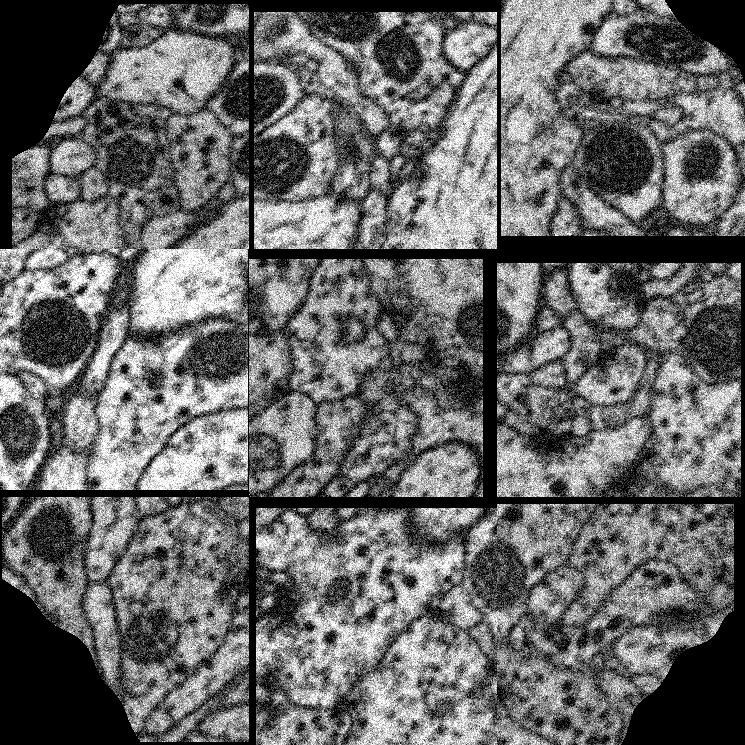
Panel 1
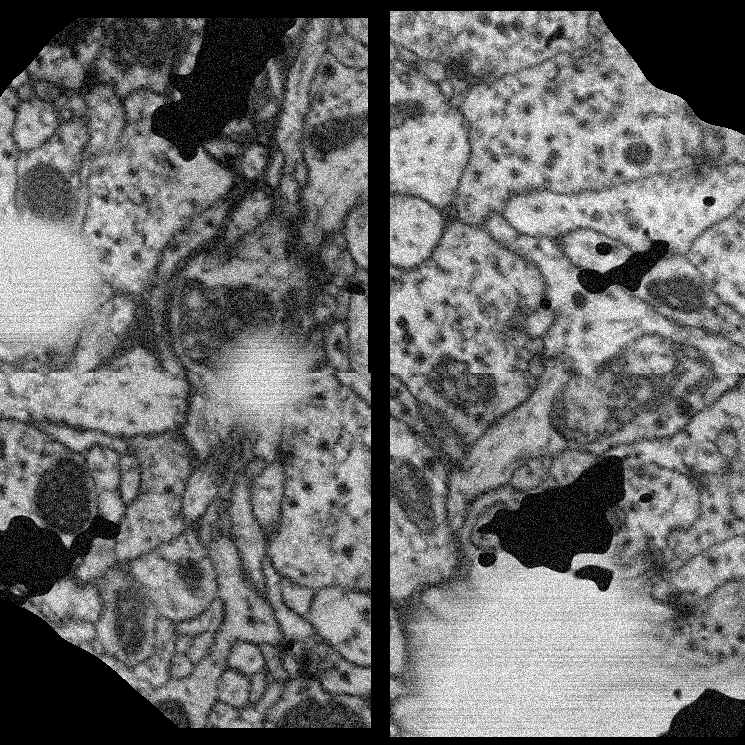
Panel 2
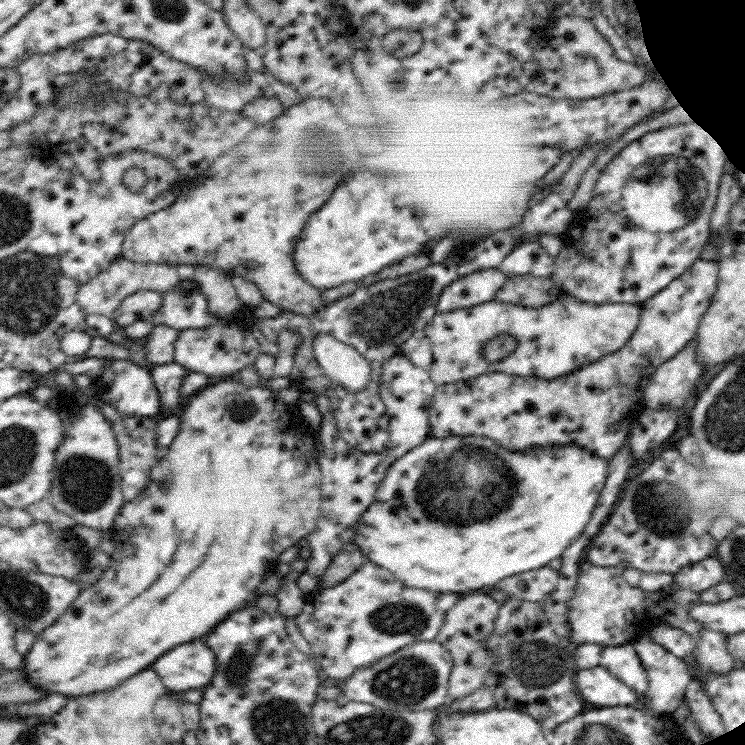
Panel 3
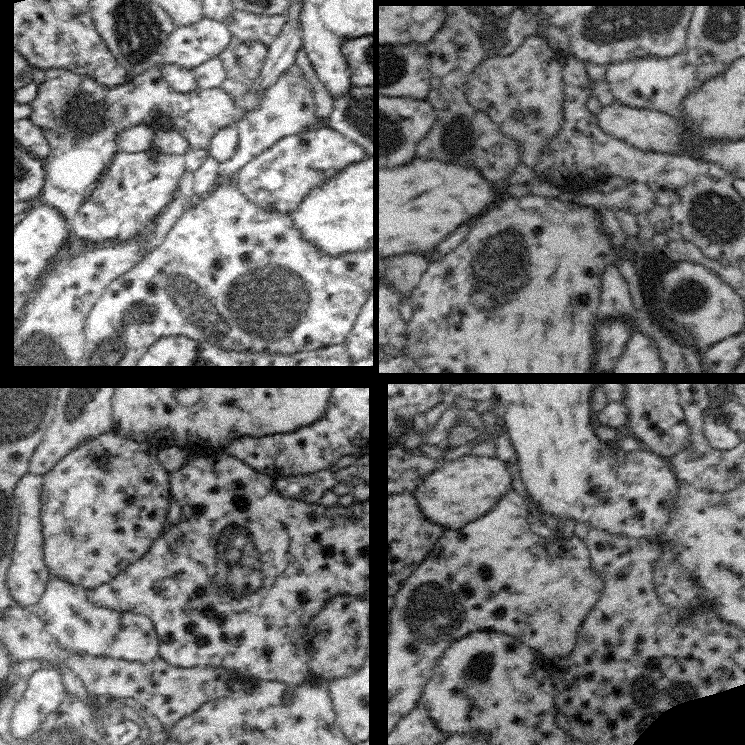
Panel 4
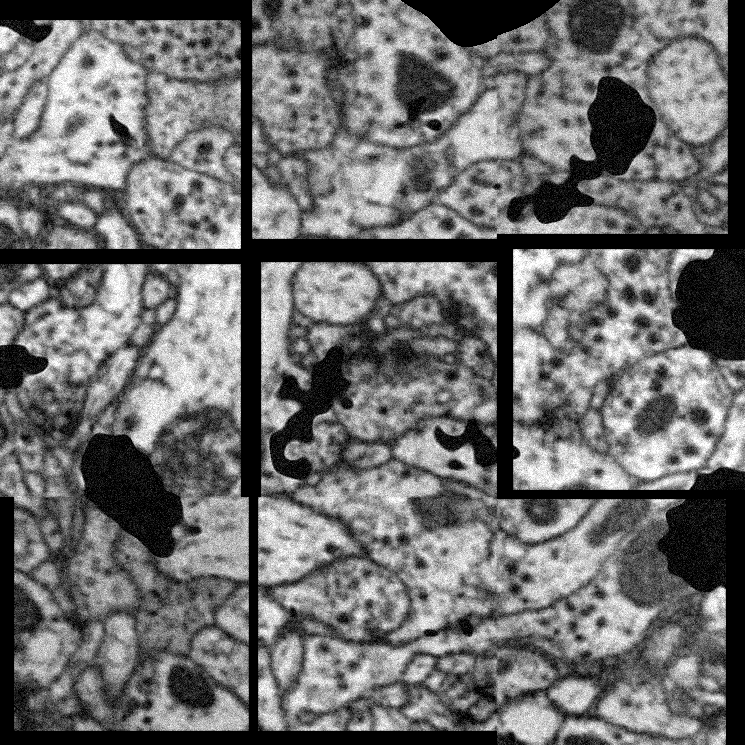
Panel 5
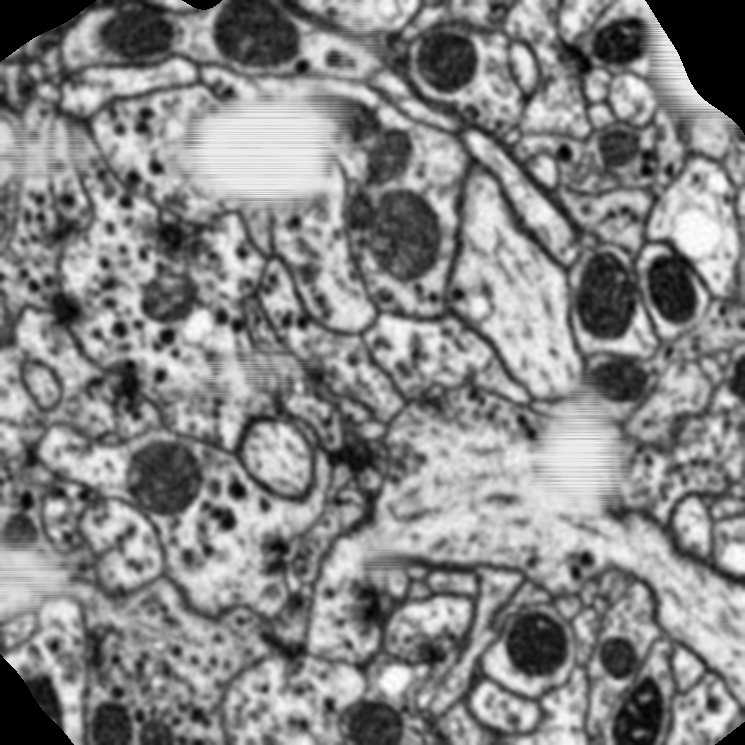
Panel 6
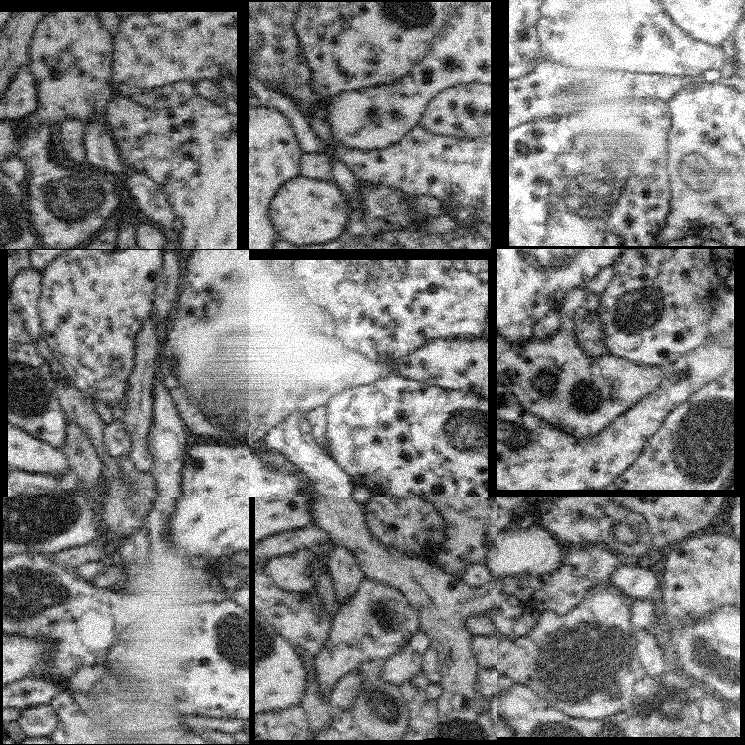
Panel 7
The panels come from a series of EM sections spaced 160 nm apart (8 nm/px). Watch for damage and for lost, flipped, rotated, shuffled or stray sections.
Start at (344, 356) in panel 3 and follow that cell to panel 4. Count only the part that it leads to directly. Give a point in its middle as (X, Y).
(491, 572)

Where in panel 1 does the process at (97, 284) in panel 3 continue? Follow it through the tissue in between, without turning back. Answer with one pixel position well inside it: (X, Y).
(601, 418)

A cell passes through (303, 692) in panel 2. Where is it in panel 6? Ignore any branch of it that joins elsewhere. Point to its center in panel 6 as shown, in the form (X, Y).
(526, 9)

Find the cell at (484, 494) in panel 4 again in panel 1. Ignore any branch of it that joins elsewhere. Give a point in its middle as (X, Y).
(432, 490)

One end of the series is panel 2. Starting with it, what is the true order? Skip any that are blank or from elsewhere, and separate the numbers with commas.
2, 7, 5, 4, 6, 1, 3

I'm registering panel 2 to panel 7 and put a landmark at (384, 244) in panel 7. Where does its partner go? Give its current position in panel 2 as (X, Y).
(453, 315)

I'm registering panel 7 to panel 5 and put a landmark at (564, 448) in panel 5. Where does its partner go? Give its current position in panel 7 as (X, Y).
(564, 347)

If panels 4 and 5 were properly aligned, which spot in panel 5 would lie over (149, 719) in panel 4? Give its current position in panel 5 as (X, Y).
(685, 195)

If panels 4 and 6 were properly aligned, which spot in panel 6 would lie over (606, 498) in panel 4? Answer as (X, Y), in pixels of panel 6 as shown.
(323, 614)

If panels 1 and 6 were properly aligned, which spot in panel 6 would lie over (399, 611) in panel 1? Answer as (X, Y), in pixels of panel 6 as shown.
(144, 361)

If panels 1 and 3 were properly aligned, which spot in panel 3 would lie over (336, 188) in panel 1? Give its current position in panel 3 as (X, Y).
(347, 571)

